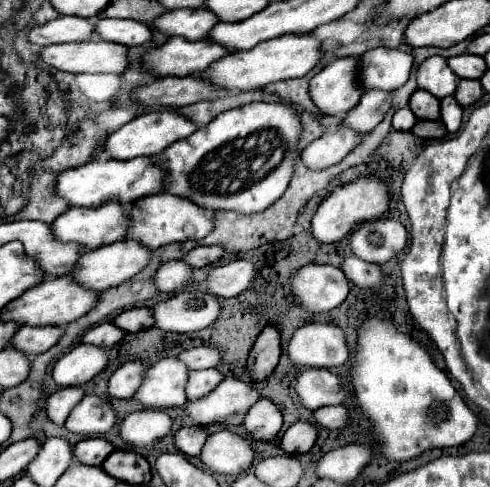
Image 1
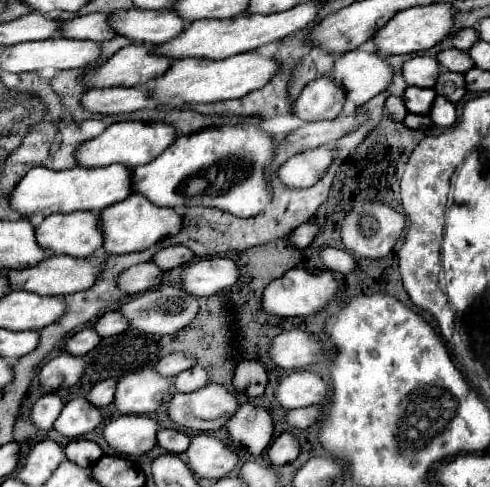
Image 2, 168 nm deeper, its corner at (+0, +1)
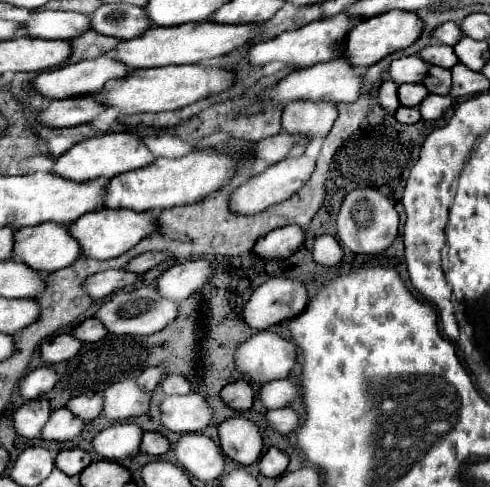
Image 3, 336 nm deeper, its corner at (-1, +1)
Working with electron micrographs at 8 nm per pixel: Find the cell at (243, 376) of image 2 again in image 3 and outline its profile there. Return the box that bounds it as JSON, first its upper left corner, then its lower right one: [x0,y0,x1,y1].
[220,380,254,412]

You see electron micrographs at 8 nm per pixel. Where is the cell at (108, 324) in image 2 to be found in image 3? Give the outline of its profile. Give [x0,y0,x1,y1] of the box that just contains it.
[70,318,106,344]

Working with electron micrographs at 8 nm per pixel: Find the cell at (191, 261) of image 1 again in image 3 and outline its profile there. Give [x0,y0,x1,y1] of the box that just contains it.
[124,252,168,274]

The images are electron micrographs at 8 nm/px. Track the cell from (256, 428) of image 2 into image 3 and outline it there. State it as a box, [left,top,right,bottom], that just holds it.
[218,418,262,466]

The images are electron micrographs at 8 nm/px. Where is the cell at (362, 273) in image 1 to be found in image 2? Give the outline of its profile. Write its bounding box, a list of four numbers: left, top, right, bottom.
[321,248,355,274]

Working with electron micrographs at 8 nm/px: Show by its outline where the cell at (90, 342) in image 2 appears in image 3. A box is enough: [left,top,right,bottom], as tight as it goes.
[40,334,82,364]

